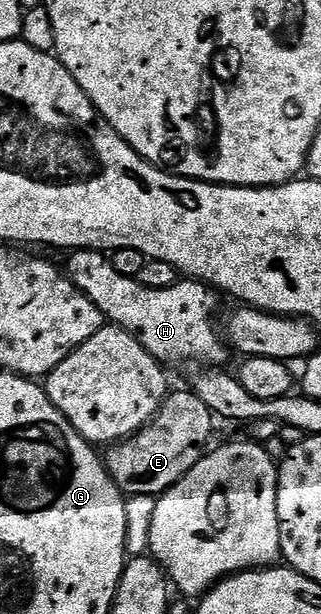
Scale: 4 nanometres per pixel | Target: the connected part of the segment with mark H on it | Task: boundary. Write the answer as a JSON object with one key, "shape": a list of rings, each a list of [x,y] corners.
{"shape":[[[75,249],[70,252],[67,259],[66,274],[77,284],[101,309],[104,320],[108,324],[120,327],[122,331],[128,331],[134,339],[139,340],[139,344],[154,359],[158,359],[164,365],[170,363],[199,363],[195,365],[223,365],[227,359],[228,344],[224,336],[215,328],[215,323],[211,320],[211,314],[219,307],[220,296],[214,290],[208,288],[207,284],[199,282],[198,279],[180,278],[179,282],[169,285],[169,289],[149,289],[149,285],[141,285],[138,279],[130,279],[117,269],[113,269],[110,258],[104,252],[92,251],[90,249]]]}

